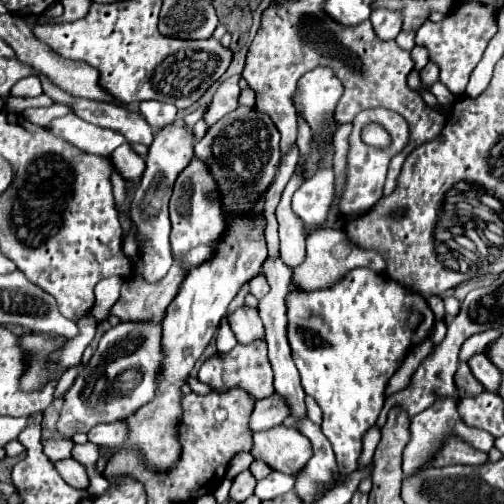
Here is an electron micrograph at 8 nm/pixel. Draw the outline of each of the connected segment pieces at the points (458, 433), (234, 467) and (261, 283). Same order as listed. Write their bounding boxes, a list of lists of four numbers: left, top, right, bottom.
[[403,399,493,475],[227,453,253,477],[249,275,269,299]]

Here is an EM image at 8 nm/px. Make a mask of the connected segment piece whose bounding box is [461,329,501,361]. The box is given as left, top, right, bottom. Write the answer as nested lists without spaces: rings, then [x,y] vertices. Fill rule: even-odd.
[[[489,329],[477,335],[471,335],[463,345],[461,345],[461,361],[469,361],[477,353],[485,353],[487,347],[501,335],[499,329]]]

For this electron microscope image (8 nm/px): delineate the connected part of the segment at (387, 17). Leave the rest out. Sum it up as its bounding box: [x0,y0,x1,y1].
[371,11,401,41]

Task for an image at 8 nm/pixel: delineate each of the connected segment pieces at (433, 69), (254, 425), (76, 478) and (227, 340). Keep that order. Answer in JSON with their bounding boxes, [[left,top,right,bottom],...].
[[419,63,439,87],[249,393,289,431],[53,457,89,489],[217,318,237,351]]

